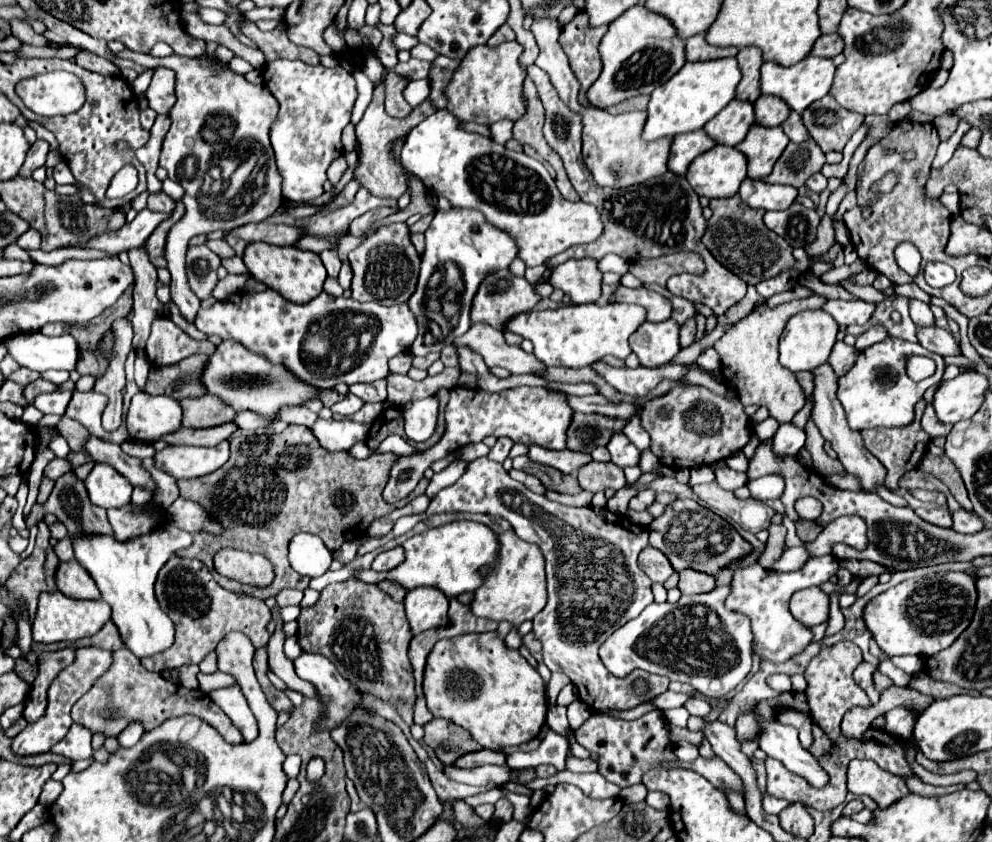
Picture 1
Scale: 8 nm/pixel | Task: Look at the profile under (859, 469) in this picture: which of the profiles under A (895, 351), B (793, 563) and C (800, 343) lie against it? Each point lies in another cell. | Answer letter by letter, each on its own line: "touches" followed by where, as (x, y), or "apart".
A: touches (844, 408)
B: apart
C: touches (818, 366)

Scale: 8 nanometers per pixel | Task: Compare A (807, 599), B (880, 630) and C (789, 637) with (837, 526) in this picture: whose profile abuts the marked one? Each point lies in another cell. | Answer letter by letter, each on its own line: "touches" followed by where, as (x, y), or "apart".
A: apart
B: apart
C: touches (821, 555)

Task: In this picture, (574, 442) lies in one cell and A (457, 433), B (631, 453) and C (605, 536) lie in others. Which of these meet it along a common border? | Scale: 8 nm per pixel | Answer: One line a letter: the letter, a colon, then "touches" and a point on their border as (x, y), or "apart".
A: touches (567, 429)
B: touches (612, 436)
C: apart

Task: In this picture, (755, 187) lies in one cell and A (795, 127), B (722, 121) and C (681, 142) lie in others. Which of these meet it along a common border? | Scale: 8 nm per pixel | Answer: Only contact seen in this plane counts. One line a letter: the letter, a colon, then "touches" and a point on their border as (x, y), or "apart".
A: apart
B: apart
C: apart

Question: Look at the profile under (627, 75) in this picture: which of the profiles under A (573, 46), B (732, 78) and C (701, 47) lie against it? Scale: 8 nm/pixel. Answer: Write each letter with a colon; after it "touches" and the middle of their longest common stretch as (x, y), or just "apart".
A: touches (601, 69)
B: touches (668, 78)
C: touches (685, 50)

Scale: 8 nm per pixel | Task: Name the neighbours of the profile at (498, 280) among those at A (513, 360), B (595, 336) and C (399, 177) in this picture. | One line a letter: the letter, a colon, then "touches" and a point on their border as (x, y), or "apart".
A: touches (488, 325)
B: touches (515, 315)
C: apart

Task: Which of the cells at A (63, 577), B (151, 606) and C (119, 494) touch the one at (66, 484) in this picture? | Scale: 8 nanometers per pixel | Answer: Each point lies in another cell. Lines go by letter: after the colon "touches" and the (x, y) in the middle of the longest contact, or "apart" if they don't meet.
A: apart
B: touches (93, 534)
C: touches (90, 498)

